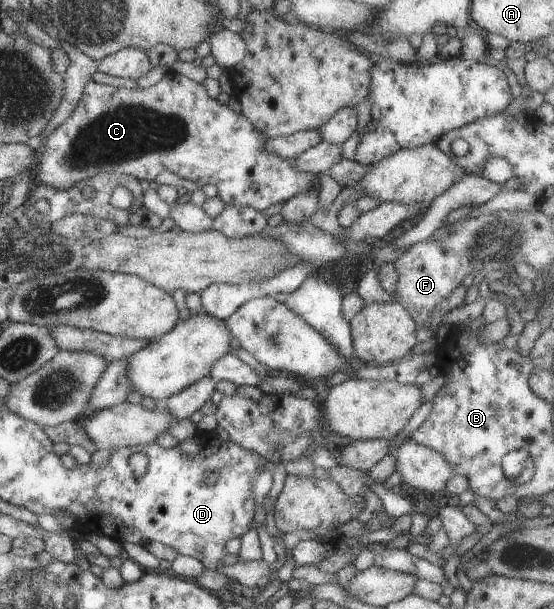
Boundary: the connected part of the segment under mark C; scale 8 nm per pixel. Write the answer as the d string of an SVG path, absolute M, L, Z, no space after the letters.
M168 69L164 77L156 83L148 87L148 89L142 89L142 87L135 88L117 88L107 84L100 84L94 81L86 83L84 87L84 93L80 97L80 103L76 105L76 109L72 111L70 117L63 121L41 144L40 150L38 151L37 165L33 171L33 177L36 183L42 183L46 186L54 187L54 189L68 189L72 185L77 185L78 183L87 183L94 175L102 173L113 173L113 174L126 174L130 177L135 177L140 181L146 180L148 182L154 181L156 176L164 169L170 170L174 175L182 177L182 179L188 179L188 181L194 181L200 188L204 185L212 184L216 185L218 189L217 196L224 201L226 206L240 206L240 207L251 207L256 211L263 212L265 209L270 207L270 205L275 205L276 203L286 203L290 201L296 193L310 192L313 190L320 191L320 175L318 173L308 173L308 171L298 171L296 165L294 165L293 159L282 159L278 157L276 153L268 153L264 151L266 143L266 137L260 129L256 129L254 125L247 120L244 114L239 114L234 112L227 105L221 104L208 95L206 88L202 83L196 82L182 74L176 72L176 70Z

